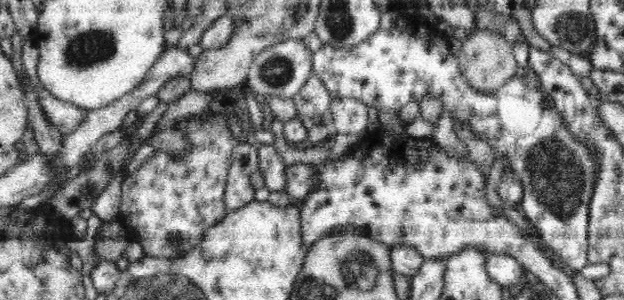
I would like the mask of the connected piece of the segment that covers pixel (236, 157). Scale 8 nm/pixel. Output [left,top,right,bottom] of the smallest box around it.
[224,145,258,211]

